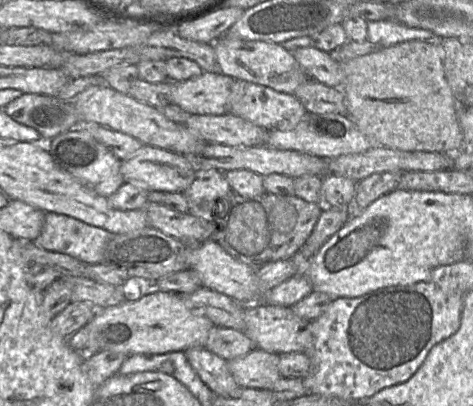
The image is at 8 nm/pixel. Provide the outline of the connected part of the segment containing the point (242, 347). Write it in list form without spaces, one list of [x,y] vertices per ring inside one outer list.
[[[214,326],[209,332],[205,348],[230,361],[246,355],[255,349],[255,345],[243,331]]]

